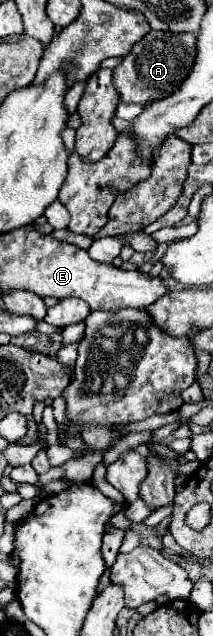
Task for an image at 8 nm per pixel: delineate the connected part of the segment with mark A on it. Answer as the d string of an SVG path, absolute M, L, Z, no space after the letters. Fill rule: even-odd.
M150 31L144 35L122 59L122 63L114 69L114 85L124 103L140 103L150 105L150 101L158 101L168 97L178 89L178 85L190 73L190 65L194 65L196 57L196 35L194 33L166 33L166 31Z

